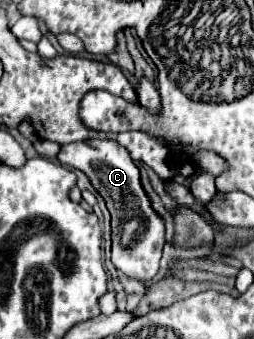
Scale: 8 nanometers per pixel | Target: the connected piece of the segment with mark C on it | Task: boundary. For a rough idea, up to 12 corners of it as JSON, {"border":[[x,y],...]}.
{"border":[[115,141],[63,145],[111,213],[111,263],[157,275],[165,221]]}

